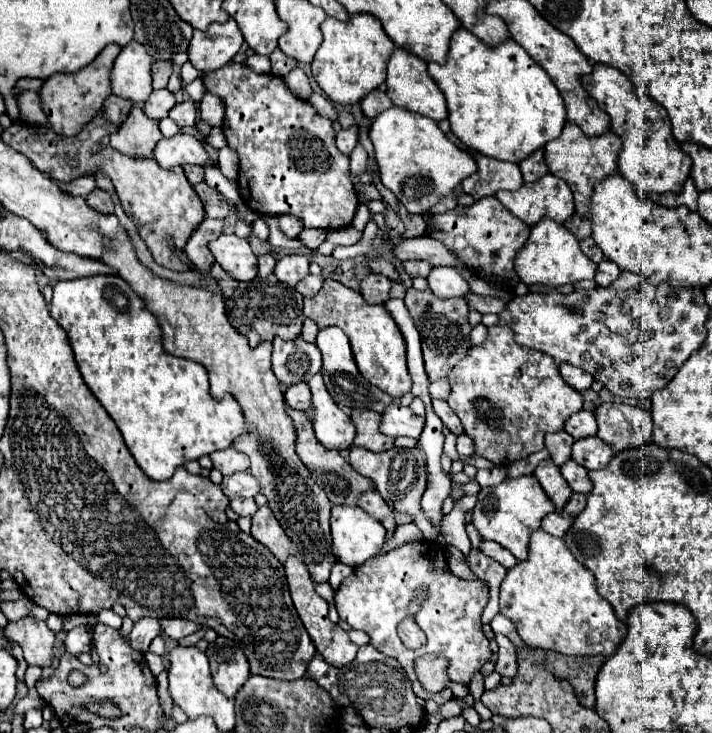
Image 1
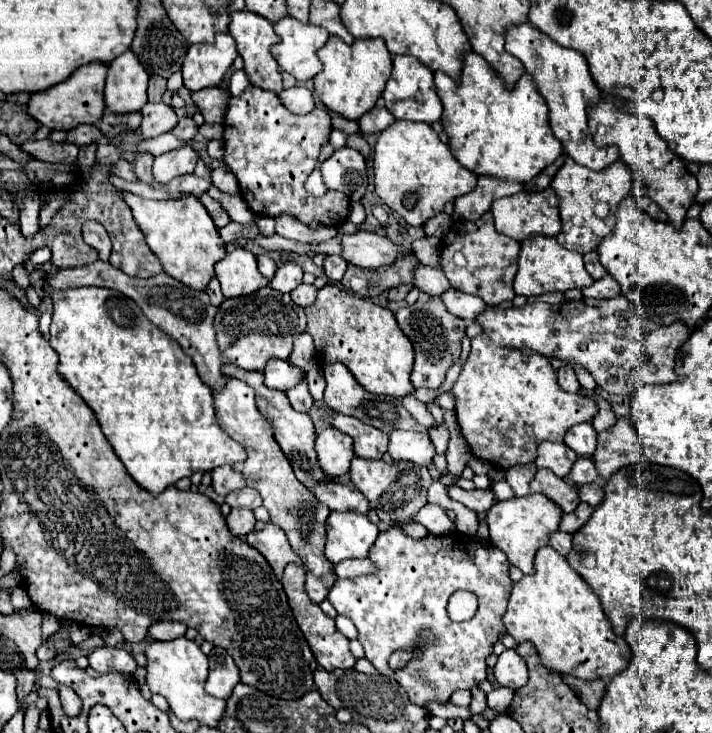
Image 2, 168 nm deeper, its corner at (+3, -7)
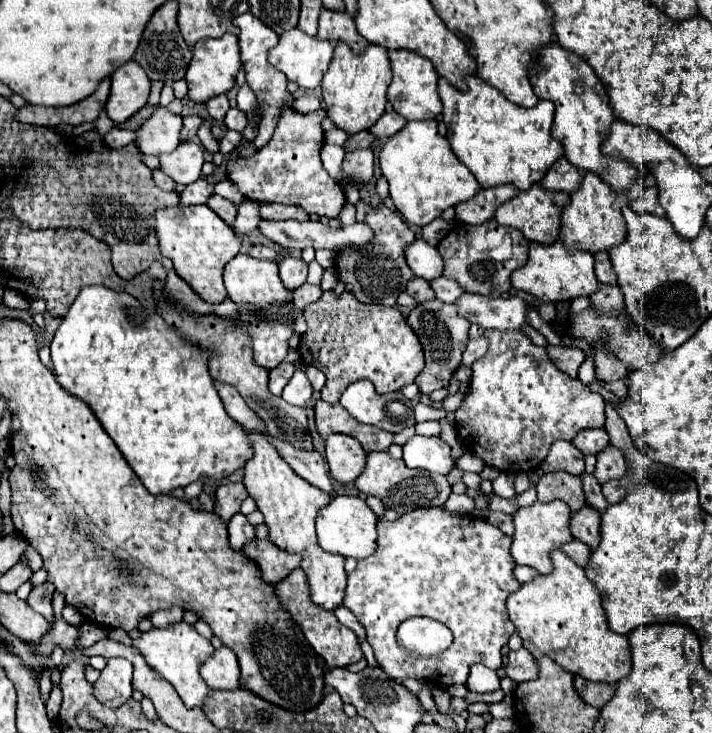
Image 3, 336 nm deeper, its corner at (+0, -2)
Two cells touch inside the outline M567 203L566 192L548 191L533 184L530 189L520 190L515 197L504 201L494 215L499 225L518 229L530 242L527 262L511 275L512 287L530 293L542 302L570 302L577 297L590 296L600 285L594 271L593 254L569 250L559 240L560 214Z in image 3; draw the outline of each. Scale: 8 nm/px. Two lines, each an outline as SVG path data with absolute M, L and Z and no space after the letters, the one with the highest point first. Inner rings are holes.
M533 184L530 189L520 190L509 201L503 204L495 212L494 218L499 225L518 229L529 242L547 245L559 240L560 214L563 206L568 203L568 194L563 191L548 191L541 185Z
M555 240L547 245L530 242L528 259L523 267L511 275L512 287L530 293L542 302L567 302L581 296L590 296L600 285L594 271L593 254L569 250L563 241Z

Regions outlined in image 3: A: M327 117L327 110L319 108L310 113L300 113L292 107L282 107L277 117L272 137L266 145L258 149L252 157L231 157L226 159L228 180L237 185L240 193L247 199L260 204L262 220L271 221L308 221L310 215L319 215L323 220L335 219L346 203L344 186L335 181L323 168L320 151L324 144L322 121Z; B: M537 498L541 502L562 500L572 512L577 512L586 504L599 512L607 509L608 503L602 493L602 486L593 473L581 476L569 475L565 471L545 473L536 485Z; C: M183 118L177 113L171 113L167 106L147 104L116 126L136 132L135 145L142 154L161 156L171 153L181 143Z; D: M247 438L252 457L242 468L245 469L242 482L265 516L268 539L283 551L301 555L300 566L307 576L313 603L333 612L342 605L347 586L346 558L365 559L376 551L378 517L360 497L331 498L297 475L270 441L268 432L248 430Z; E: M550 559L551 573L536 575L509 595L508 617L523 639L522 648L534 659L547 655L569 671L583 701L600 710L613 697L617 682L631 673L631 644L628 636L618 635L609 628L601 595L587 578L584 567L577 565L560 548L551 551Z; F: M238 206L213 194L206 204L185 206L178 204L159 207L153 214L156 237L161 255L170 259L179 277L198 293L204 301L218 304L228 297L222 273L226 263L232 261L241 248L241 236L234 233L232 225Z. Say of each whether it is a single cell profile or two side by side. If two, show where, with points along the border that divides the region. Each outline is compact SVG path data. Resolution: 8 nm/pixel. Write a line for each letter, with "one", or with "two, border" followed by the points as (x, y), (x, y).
A: two, border (260, 204), (270, 202), (293, 204), (301, 207), (309, 215)
B: two, border (580, 476), (579, 480), (586, 503)
C: two, border (154, 106), (150, 115), (135, 131)
D: two, border (332, 498), (316, 514), (315, 534), (318, 544), (324, 550), (340, 554), (345, 558)
E: two, border (574, 676), (578, 674), (589, 680), (606, 681), (614, 685)
F: two, border (206, 203), (218, 215), (231, 227)

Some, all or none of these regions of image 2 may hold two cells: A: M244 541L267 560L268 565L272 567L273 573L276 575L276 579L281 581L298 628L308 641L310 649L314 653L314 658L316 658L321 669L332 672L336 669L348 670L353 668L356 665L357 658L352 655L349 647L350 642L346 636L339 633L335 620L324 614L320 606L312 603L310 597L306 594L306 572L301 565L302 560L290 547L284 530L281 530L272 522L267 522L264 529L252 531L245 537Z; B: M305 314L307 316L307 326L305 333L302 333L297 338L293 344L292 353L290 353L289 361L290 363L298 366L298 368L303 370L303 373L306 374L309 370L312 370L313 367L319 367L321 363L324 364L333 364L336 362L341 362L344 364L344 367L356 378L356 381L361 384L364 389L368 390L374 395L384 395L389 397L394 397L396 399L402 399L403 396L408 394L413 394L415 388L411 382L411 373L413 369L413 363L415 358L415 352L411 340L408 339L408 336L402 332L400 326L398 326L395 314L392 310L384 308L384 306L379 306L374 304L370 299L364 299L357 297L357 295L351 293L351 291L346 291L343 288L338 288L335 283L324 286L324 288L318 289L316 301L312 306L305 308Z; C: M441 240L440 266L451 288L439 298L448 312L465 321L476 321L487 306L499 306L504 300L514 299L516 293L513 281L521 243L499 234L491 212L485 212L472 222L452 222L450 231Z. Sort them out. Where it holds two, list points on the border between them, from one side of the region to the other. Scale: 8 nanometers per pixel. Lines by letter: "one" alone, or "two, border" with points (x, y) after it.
A: two, border (300, 565), (293, 562), (289, 563), (283, 569), (280, 579)
B: two, border (305, 332), (312, 338), (314, 355), (320, 363)
C: two, border (451, 288), (477, 295), (487, 305)

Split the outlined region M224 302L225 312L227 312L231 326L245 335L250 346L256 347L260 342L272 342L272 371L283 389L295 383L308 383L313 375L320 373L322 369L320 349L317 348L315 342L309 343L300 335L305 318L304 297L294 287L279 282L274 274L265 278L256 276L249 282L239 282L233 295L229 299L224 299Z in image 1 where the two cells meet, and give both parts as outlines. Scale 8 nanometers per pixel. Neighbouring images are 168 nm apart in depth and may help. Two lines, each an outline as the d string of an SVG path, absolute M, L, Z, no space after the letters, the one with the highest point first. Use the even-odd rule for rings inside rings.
M274 274L265 278L256 276L249 282L239 282L229 299L224 299L225 312L231 326L245 335L250 346L272 342L275 337L291 341L302 332L304 297L294 287L279 282Z
M300 334L291 341L273 339L272 371L283 389L295 383L308 383L321 369L322 355L315 342L305 341Z

